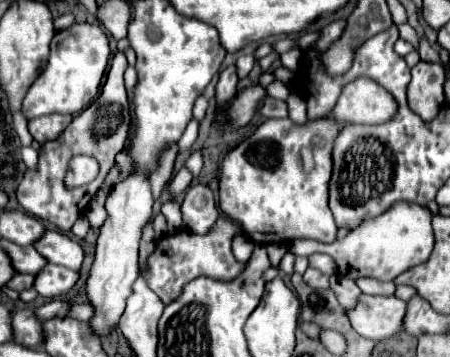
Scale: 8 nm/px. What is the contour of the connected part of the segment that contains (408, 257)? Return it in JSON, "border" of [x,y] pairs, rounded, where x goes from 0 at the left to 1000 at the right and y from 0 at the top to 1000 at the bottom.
{"border":[[[887,563],[882,574],[869,574],[856,597],[847,597],[847,608],[829,608],[829,619],[811,619],[793,641],[776,647],[762,669],[744,669],[740,681],[660,669],[642,686],[642,703],[656,714],[678,714],[678,720],[687,720],[691,709],[727,709],[749,737],[749,765],[758,776],[873,787],[904,754],[953,725],[962,703],[958,591],[922,569]]]}

